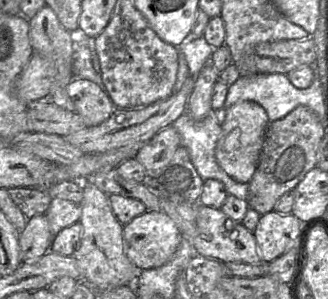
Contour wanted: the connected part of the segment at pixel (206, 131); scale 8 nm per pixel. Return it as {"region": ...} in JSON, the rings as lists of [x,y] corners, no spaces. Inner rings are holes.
{"region":[[[214,111],[203,120],[194,120],[187,112],[182,114],[173,126],[180,136],[181,145],[190,156],[198,174],[205,181],[216,179],[222,182],[227,193],[246,200],[248,183],[241,183],[230,177],[217,163],[215,148],[221,135],[221,126],[214,118]]]}

